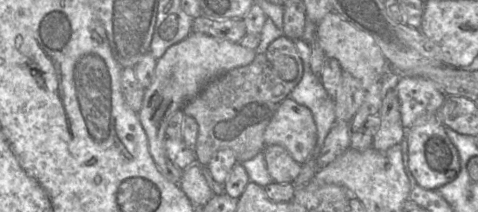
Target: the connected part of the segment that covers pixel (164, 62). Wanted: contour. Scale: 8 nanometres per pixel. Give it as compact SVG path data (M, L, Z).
M192 33L169 47L157 60L154 76L145 89L138 117L146 133L149 152L156 167L168 181L179 184L182 175L182 169L172 163L165 151L165 130L170 116L181 110L209 81L231 69L250 64L256 55L255 50L245 48L239 43L217 39L203 33Z

